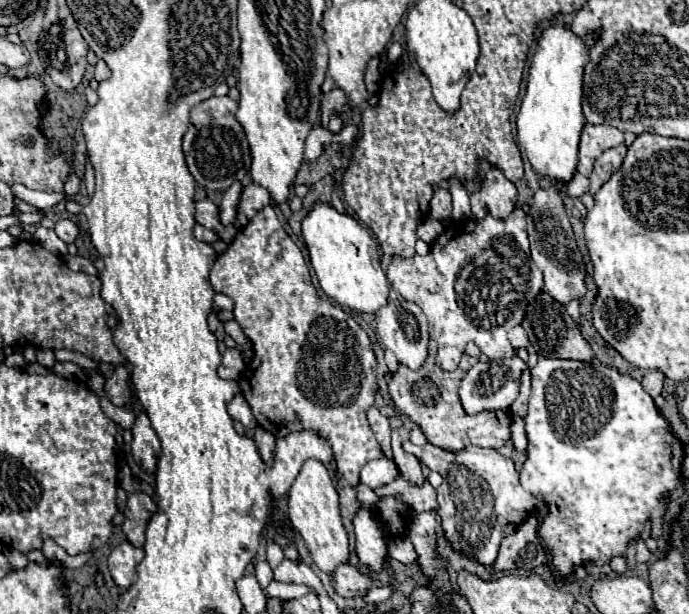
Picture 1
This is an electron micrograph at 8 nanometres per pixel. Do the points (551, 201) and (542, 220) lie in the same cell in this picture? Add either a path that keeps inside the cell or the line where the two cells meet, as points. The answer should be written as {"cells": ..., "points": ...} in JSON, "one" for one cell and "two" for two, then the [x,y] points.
{"cells":"one","points":[[547,211]]}

